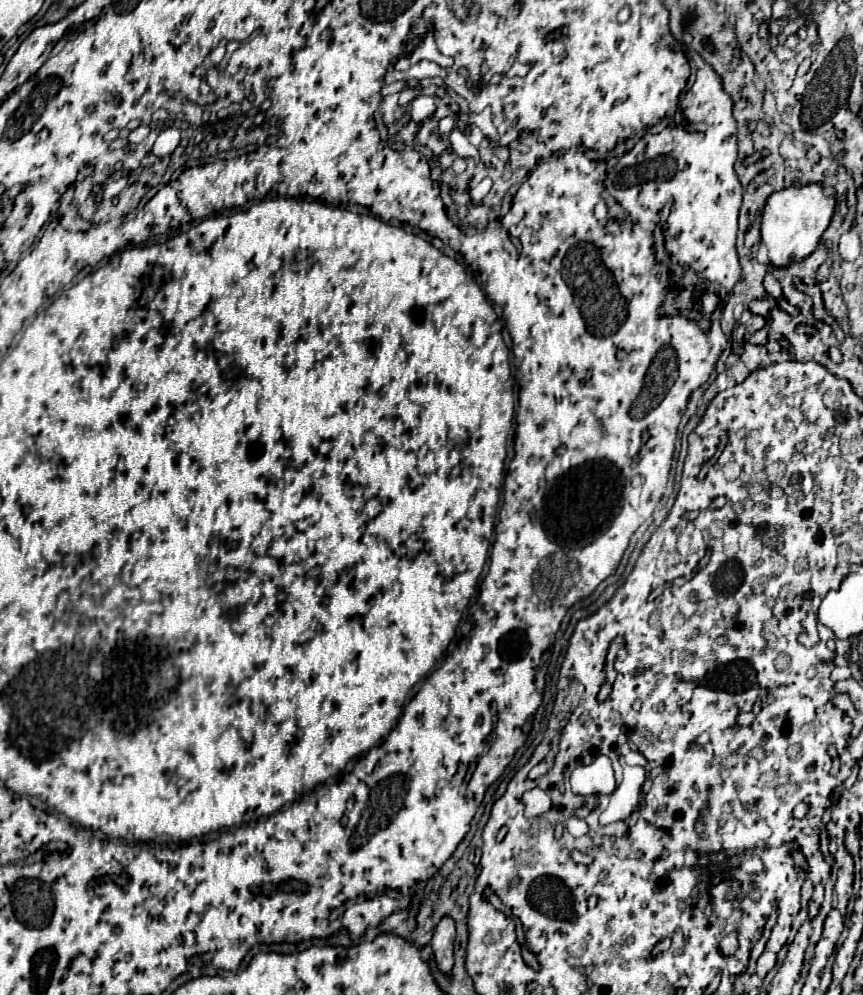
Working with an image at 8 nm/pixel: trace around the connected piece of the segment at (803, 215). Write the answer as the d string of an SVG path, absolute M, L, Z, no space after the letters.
M807 184L801 188L785 188L769 196L761 216L761 242L767 246L769 266L787 268L789 264L801 262L815 252L823 232L827 230L835 212L835 198L825 196L821 184Z

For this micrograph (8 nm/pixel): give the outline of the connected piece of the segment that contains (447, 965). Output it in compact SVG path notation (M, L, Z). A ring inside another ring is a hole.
M445 916L435 928L431 948L435 954L437 968L447 978L451 976L451 968L453 968L453 942L455 942L455 922L449 916Z

